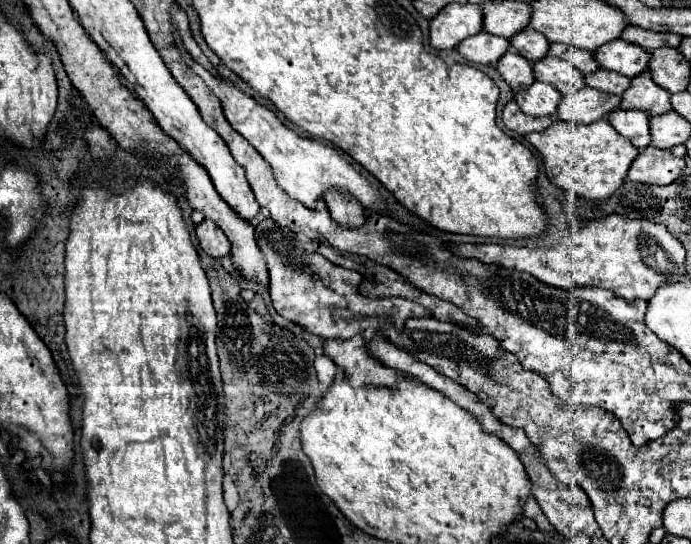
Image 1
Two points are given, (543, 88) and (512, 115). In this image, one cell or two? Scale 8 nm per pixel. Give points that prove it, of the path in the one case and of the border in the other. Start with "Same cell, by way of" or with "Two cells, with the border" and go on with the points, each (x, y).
Two cells, with the border (514, 100), (521, 108), (521, 111), (527, 115), (536, 118), (547, 116), (555, 119)

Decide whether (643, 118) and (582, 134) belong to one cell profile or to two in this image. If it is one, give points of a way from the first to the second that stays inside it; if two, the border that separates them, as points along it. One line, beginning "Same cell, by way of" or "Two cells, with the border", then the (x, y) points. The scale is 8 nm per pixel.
Two cells, with the border (606, 118), (619, 135), (628, 139), (640, 150)

